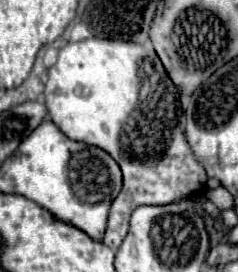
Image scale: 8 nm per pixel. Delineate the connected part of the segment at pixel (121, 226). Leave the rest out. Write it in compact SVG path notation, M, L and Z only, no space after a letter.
M88 38L68 42L60 48L58 62L50 66L44 86L46 108L52 122L72 140L108 150L122 168L124 184L110 206L108 228L102 240L112 250L118 250L122 244L134 208L142 204L162 206L198 196L206 190L208 180L206 170L186 142L180 122L126 122L138 104L138 90L142 84L138 62L144 56L146 52L140 44L124 40Z

